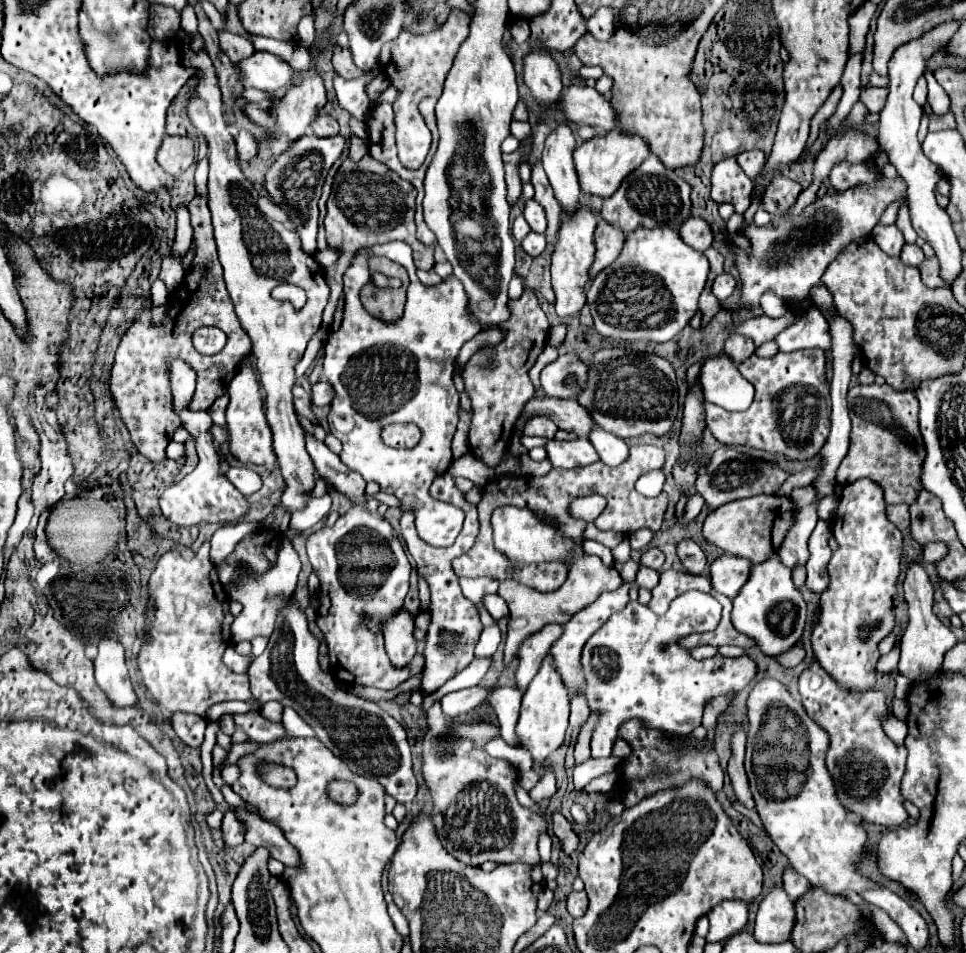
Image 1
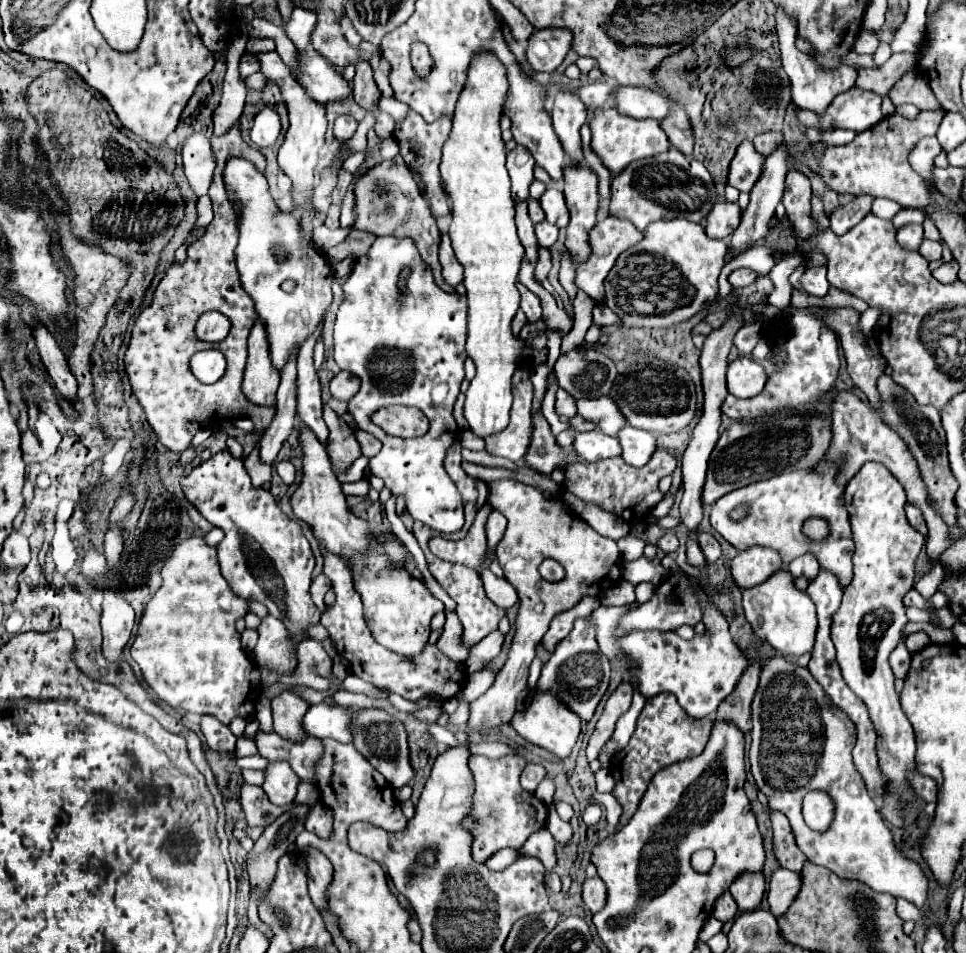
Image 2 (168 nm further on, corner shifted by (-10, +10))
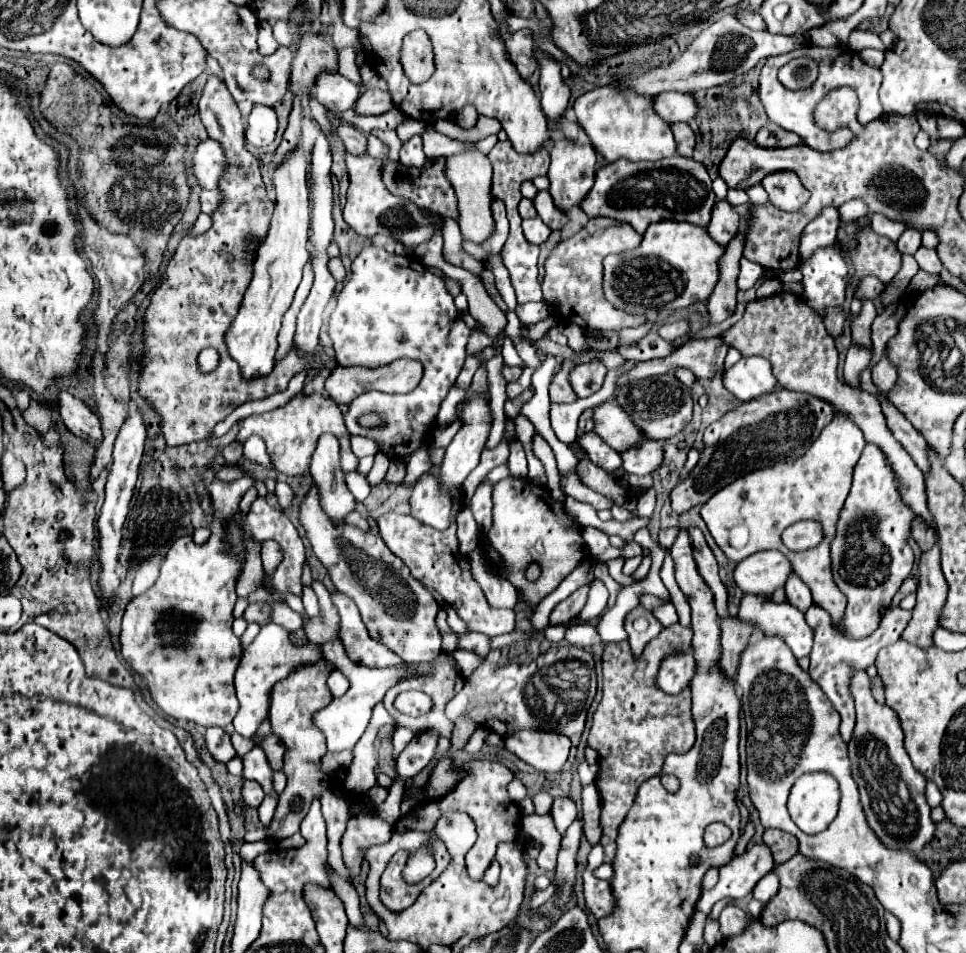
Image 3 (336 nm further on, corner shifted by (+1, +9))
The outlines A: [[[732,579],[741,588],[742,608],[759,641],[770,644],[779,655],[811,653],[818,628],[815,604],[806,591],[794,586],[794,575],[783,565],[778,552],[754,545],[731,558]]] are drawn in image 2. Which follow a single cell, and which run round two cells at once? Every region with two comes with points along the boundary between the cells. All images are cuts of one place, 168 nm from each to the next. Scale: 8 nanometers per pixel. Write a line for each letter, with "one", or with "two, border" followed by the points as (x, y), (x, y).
A: two, border (783, 566), (780, 566), (760, 583), (741, 589)

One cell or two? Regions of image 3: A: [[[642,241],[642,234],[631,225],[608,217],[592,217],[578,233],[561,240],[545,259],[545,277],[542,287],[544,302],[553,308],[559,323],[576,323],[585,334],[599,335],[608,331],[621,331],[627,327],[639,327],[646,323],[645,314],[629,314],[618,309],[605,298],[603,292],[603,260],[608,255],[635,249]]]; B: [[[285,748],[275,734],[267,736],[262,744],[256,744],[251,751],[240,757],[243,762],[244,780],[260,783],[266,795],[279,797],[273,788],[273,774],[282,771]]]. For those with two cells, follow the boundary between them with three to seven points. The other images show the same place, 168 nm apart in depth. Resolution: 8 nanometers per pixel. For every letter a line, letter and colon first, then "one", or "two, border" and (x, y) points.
A: one
B: two, border (260, 745), (260, 748), (266, 754), (273, 772)

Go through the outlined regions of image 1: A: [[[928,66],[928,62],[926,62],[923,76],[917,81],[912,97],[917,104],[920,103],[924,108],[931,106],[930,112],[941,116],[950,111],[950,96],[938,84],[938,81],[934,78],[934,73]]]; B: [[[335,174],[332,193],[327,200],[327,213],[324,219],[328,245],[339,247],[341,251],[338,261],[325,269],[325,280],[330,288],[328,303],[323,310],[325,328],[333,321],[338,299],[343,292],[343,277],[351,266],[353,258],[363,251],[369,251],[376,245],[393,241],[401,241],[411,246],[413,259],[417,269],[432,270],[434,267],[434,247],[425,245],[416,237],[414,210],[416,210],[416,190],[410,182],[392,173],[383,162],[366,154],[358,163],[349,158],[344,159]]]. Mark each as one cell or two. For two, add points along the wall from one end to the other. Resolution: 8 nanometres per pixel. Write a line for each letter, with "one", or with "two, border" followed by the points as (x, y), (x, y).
A: two, border (923, 75), (927, 87), (925, 101), (927, 105)
B: one

